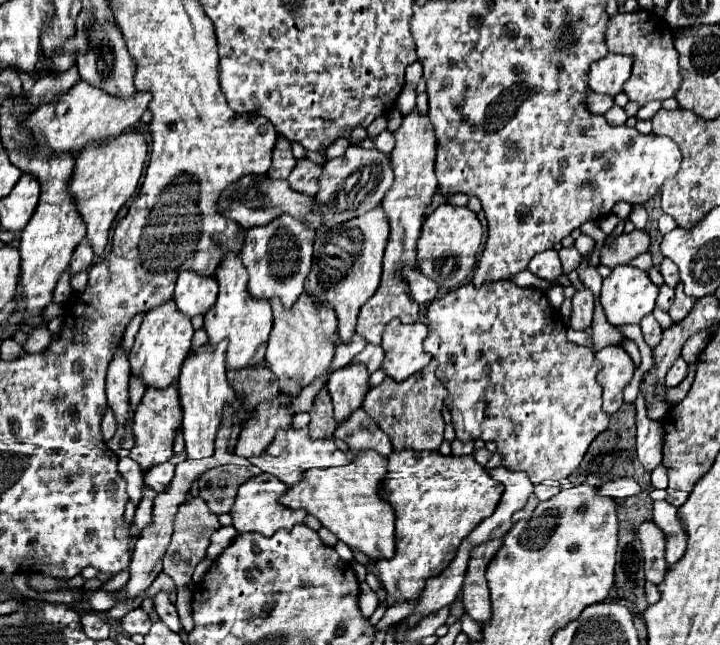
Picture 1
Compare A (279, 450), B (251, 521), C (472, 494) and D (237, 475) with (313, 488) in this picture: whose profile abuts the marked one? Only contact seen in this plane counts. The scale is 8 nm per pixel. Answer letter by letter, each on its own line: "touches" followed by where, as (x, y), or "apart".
A: touches (320, 467)
B: touches (288, 506)
C: touches (393, 513)
D: apart

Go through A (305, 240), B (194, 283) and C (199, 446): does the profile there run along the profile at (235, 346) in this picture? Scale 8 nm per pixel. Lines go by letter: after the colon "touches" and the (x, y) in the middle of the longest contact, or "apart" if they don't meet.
A: touches (248, 280)
B: touches (217, 294)
C: touches (224, 352)

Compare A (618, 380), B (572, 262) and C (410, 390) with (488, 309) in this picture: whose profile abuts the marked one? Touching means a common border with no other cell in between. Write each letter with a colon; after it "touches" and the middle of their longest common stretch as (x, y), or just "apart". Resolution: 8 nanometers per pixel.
A: touches (600, 384)
B: apart
C: touches (438, 378)

